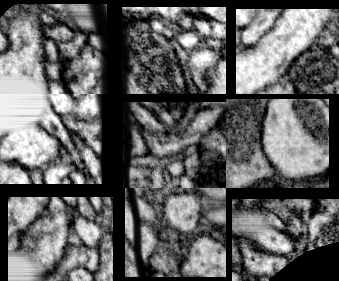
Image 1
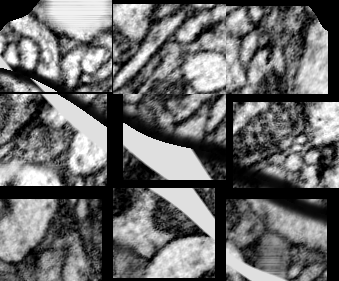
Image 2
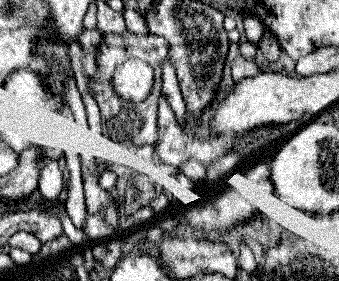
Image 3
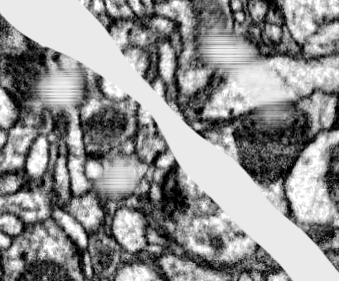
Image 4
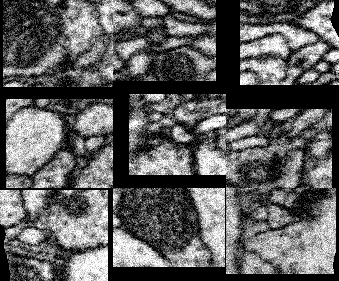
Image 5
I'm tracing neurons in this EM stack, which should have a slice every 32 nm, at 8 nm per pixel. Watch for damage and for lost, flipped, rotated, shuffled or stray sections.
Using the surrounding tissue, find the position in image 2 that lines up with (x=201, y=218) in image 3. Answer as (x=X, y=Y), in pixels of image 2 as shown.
(x=95, y=234)

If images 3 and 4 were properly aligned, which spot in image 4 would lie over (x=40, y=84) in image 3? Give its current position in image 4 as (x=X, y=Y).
(x=15, y=97)

